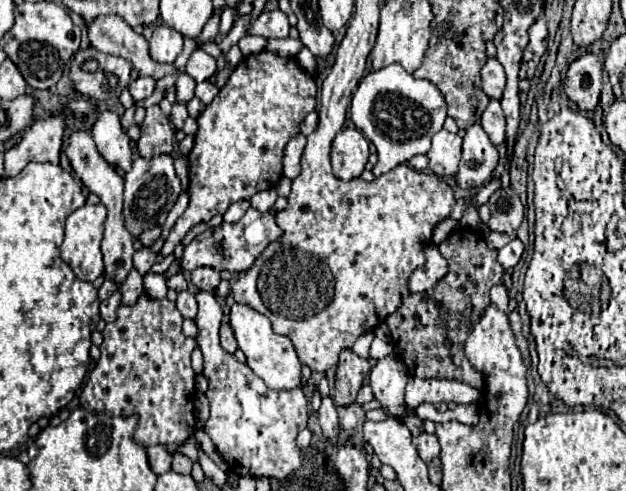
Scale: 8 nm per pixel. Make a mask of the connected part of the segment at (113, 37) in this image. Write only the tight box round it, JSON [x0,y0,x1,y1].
[88,16,176,80]

